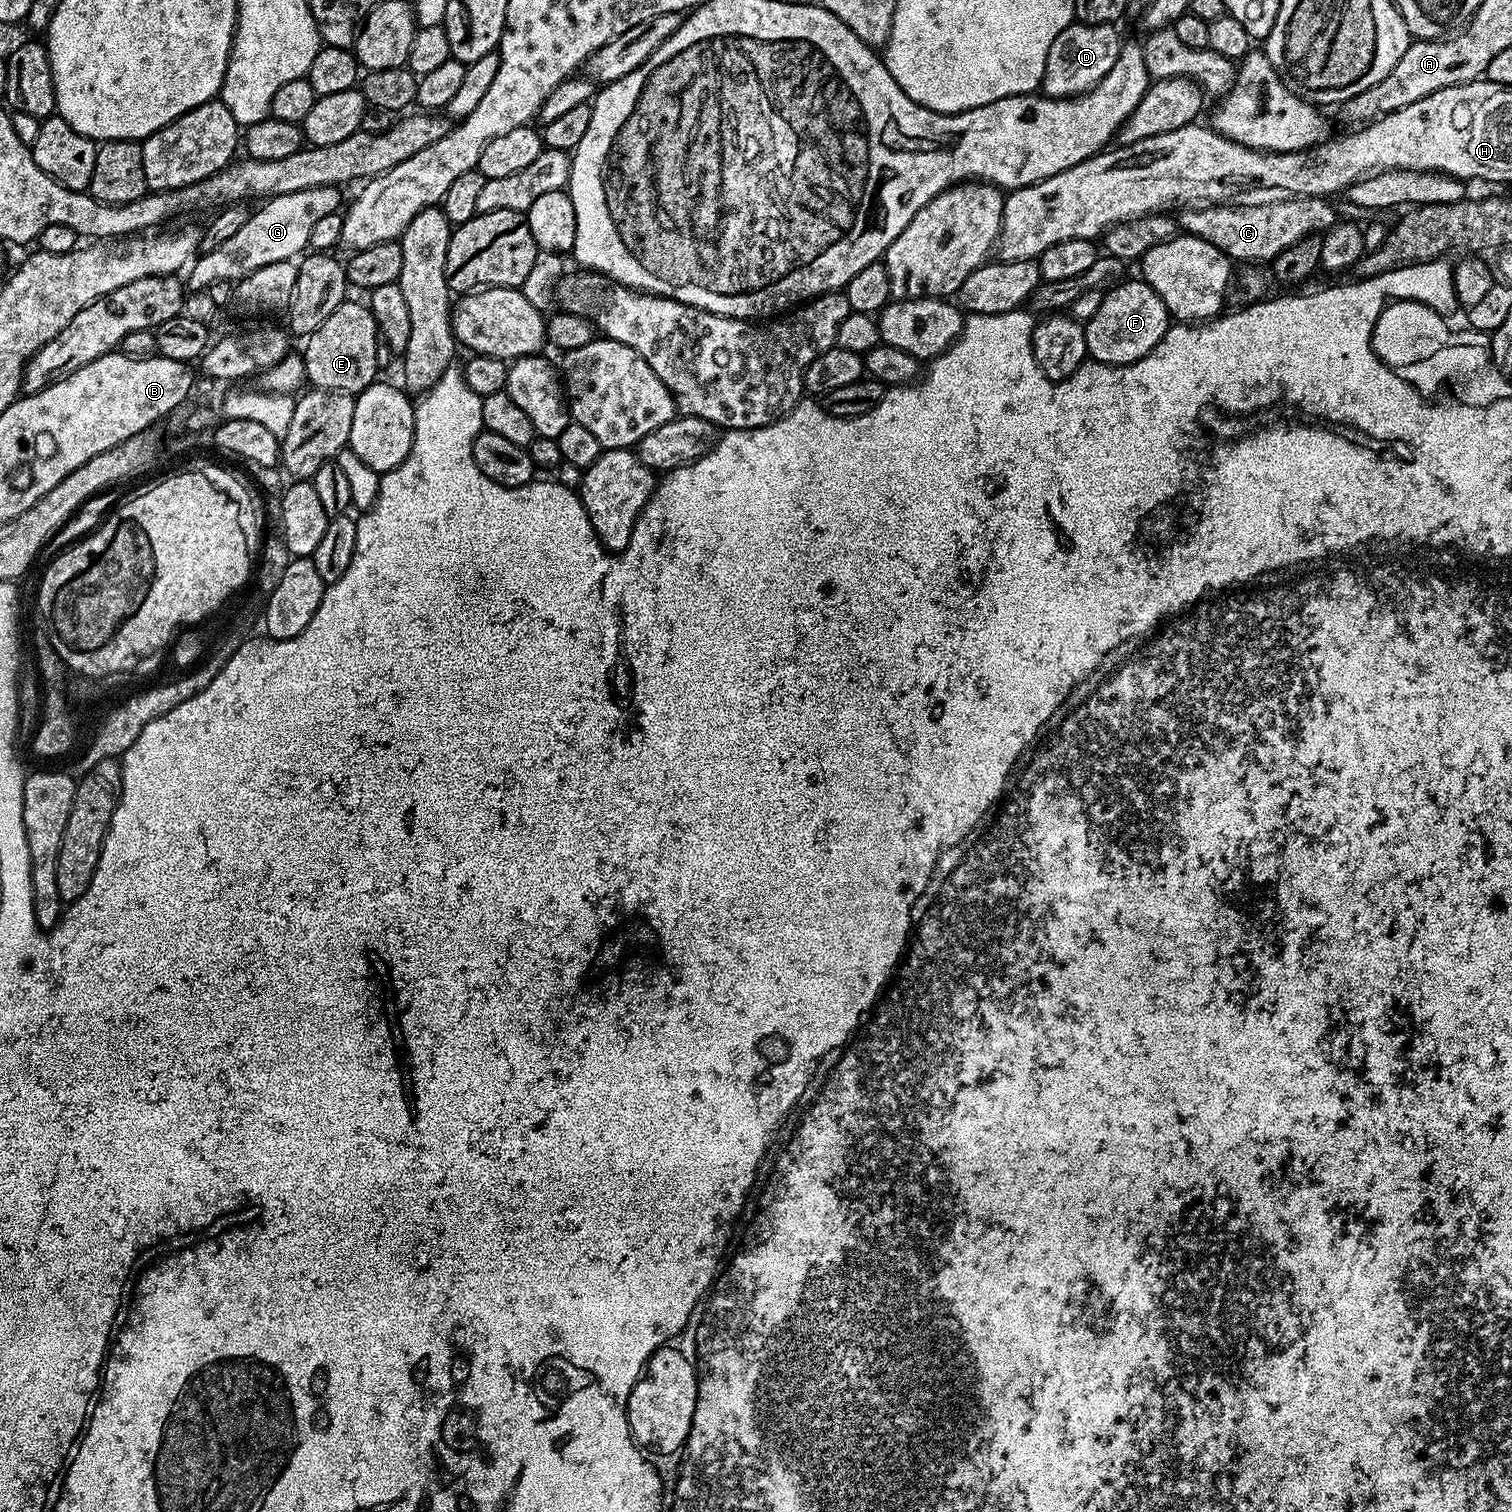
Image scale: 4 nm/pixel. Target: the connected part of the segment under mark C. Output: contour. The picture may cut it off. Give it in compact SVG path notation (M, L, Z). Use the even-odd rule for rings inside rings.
M1293 196L1276 198L1273 204L1255 206L1189 206L1179 213L1178 224L1187 235L1197 236L1210 246L1218 246L1233 262L1270 262L1294 242L1307 236L1323 234L1337 224L1333 201L1323 196Z

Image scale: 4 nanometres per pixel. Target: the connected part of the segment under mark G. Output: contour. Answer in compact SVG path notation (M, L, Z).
M314 186L310 190L298 190L294 194L265 199L261 203L264 205L249 215L246 226L241 226L229 240L222 242L218 250L210 250L195 257L191 265L192 273L186 276L187 287L207 290L216 280L239 282L262 266L299 257L308 248L314 222L319 222L325 214L341 207L340 192L337 186Z

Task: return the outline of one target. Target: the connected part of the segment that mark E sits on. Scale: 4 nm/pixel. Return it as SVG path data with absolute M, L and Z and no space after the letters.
M352 298L345 299L338 310L334 310L334 314L330 314L330 318L306 338L305 344L308 345L302 349L302 355L307 383L312 388L353 394L370 387L378 375L376 332L376 319L367 303L355 304Z

